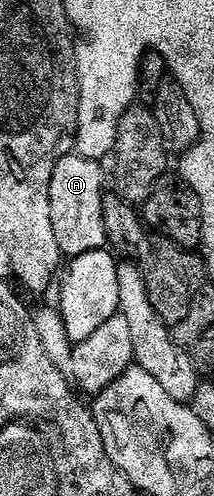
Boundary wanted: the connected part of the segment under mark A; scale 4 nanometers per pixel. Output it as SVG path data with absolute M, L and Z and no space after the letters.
M64 155L56 162L50 179L50 219L54 223L54 239L58 239L58 247L65 258L86 255L108 245L106 225L102 219L105 196L100 161L91 161L79 155Z

